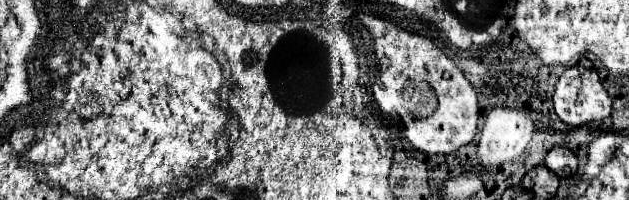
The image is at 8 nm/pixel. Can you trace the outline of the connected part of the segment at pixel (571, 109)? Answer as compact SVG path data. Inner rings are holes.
M587 59L579 61L575 67L567 69L559 77L557 87L555 87L555 95L553 95L553 105L555 105L559 119L567 125L573 125L573 127L587 125L591 121L603 121L605 117L611 115L611 97L601 83L599 71ZM579 69L583 69L583 71L579 71Z

